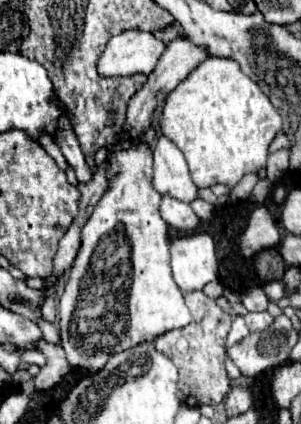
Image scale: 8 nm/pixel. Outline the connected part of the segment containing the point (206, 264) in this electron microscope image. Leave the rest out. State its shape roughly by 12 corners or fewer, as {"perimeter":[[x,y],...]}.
{"perimeter":[[210,234],[170,240],[172,272],[182,292],[216,280]]}

